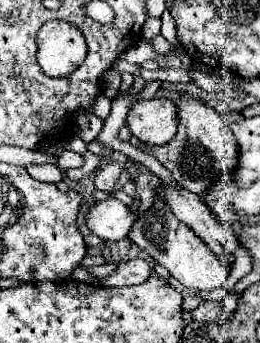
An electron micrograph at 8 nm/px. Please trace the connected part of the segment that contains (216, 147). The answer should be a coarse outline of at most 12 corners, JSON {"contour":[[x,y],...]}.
{"contour":[[180,92],[178,134],[146,152],[202,196],[236,166],[222,116]]}

